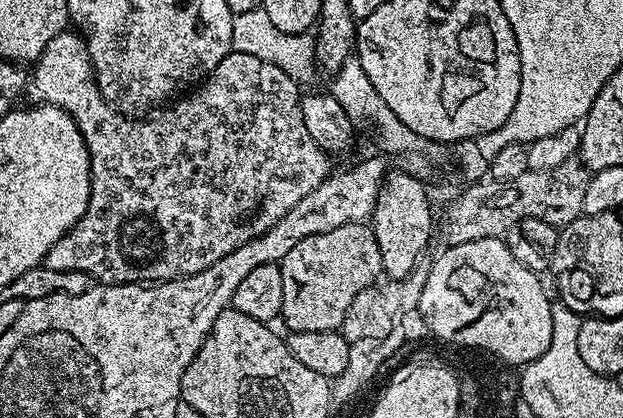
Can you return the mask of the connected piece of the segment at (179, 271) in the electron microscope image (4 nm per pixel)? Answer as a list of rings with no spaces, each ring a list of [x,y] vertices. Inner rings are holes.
[[[75,30],[59,31],[44,46],[40,56],[35,59],[33,67],[36,67],[30,71],[30,95],[32,91],[33,97],[36,98],[33,100],[40,105],[61,107],[78,125],[90,157],[90,197],[86,213],[82,213],[80,220],[53,245],[43,261],[43,266],[55,271],[81,271],[100,285],[105,283],[151,285],[193,275],[214,265],[214,261],[226,257],[226,253],[238,249],[242,244],[256,239],[259,235],[265,235],[274,225],[278,225],[278,221],[282,221],[282,217],[286,217],[286,213],[290,213],[290,209],[294,209],[294,205],[298,205],[298,201],[302,201],[302,197],[306,197],[306,193],[314,193],[314,189],[318,189],[318,185],[322,185],[322,181],[327,179],[333,170],[333,160],[327,150],[319,147],[306,129],[306,121],[302,117],[300,108],[301,84],[283,72],[278,65],[251,56],[250,53],[229,51],[199,85],[181,94],[171,105],[147,117],[126,116],[100,96],[88,46],[84,36]]]

